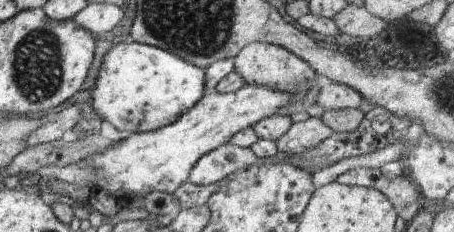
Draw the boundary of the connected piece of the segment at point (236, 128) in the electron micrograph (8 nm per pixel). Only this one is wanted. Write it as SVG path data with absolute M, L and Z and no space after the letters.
M246 83L234 93L210 90L174 123L156 131L132 134L106 148L100 155L95 153L86 158L85 162L96 170L89 185L92 189L108 191L120 201L126 201L131 194L144 196L153 191L173 194L180 185L189 181L192 168L204 154L228 143L236 133L256 125L261 119L278 114L292 101L292 93Z

